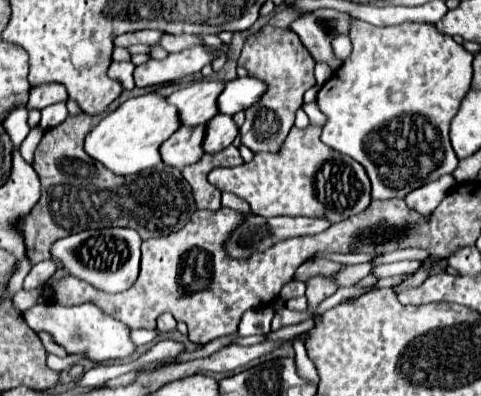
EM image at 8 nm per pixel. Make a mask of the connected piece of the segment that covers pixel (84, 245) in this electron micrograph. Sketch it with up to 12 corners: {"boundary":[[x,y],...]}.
{"boundary":[[132,228],[84,230],[52,258],[102,292],[138,278],[142,238]]}

